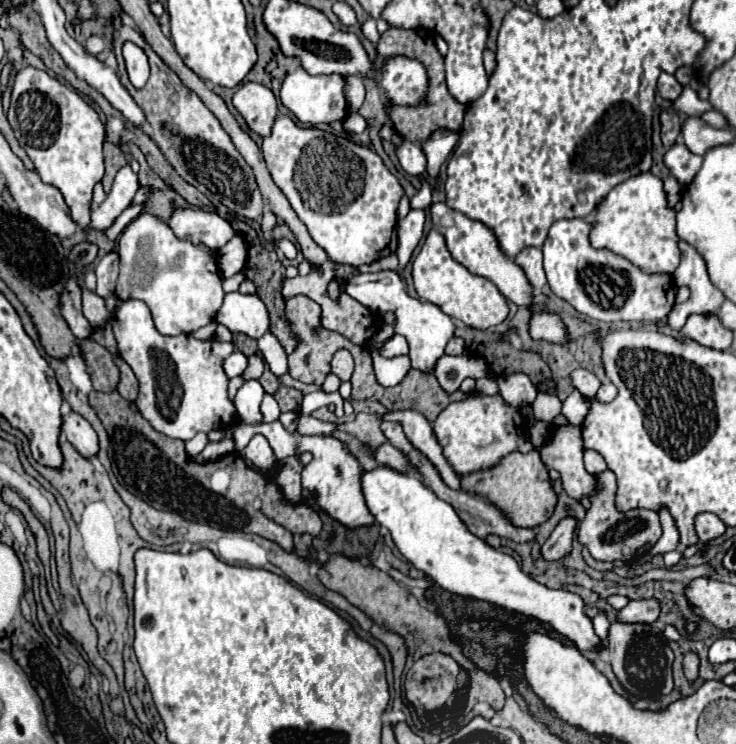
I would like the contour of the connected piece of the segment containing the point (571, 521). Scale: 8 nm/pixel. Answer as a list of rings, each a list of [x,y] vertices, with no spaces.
[[[566,515],[556,529],[552,531],[552,535],[548,537],[548,541],[542,545],[542,555],[548,561],[556,561],[562,559],[570,553],[572,547],[572,537],[574,537],[574,529],[576,529],[578,521],[572,515]]]

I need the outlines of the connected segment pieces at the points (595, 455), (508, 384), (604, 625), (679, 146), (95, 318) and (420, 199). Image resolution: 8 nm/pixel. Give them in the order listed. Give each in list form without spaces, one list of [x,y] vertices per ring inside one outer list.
[[[592,449],[584,451],[584,465],[586,465],[586,471],[592,475],[606,471],[606,461],[602,459],[602,455],[598,451],[592,451]]]
[[[524,373],[498,377],[498,383],[500,383],[500,395],[512,407],[522,409],[536,399],[538,389],[536,389],[536,385],[532,385],[532,381]]]
[[[600,609],[600,611],[598,611],[598,615],[592,619],[592,623],[594,623],[596,635],[598,635],[602,641],[606,641],[606,635],[608,635],[608,625],[610,625],[610,621],[608,621],[608,617],[606,617],[606,611],[604,611],[604,609]]]
[[[678,139],[674,147],[668,149],[668,153],[664,155],[664,163],[670,169],[670,173],[680,181],[682,187],[686,187],[692,177],[698,173],[700,165],[702,165],[702,157],[694,155],[686,145],[684,139]]]
[[[82,291],[82,313],[90,321],[92,327],[102,327],[110,319],[110,311],[102,297],[84,297]]]
[[[424,183],[422,189],[412,197],[410,205],[416,207],[416,209],[418,209],[418,207],[424,207],[424,209],[426,209],[426,207],[430,207],[430,203],[432,203],[432,189]]]

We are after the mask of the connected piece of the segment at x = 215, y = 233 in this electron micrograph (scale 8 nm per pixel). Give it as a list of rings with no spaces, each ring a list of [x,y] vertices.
[[[182,209],[176,211],[168,223],[180,239],[192,243],[204,243],[210,249],[224,247],[234,235],[230,235],[230,221],[214,211],[204,209]]]

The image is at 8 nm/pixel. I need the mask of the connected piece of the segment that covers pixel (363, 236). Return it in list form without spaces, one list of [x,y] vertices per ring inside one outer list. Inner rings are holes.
[[[278,115],[272,127],[272,135],[264,137],[262,153],[274,183],[278,183],[282,193],[288,197],[292,209],[308,227],[312,239],[328,253],[332,261],[356,267],[362,263],[372,263],[378,257],[396,253],[396,247],[392,245],[398,221],[396,211],[404,191],[376,151],[320,129],[302,129],[290,117]]]

